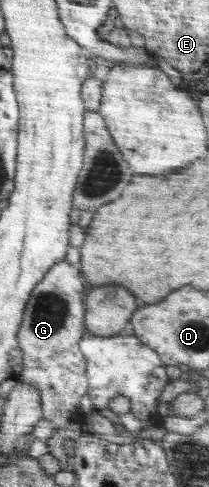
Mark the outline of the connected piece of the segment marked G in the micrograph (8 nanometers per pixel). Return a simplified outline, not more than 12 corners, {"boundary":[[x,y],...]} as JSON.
{"boundary":[[66,260],[32,290],[18,381],[43,418],[76,423],[89,389],[78,349],[84,279]]}

